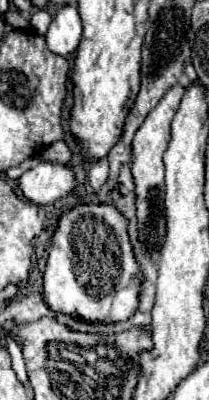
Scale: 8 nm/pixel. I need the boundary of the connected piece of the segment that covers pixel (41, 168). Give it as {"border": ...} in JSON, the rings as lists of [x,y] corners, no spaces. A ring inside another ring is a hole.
{"border":[[[49,161],[29,169],[19,183],[23,195],[37,205],[53,205],[57,199],[67,197],[77,185],[73,167]]]}

